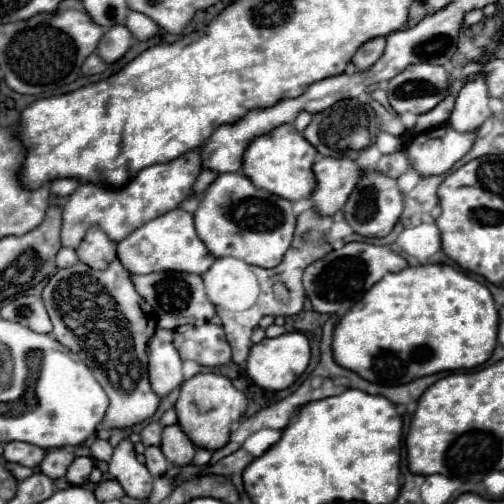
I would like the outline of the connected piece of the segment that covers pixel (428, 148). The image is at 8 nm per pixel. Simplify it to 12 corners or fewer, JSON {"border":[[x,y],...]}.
{"border":[[450,125],[418,133],[404,149],[420,177],[446,173],[476,133]]}

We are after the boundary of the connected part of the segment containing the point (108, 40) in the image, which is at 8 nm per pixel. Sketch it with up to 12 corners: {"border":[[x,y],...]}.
{"border":[[124,25],[112,27],[98,43],[104,63],[118,61],[132,45]]}

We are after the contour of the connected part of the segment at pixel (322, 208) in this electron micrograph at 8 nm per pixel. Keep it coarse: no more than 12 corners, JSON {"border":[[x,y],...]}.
{"border":[[354,159],[314,163],[318,215],[346,205],[362,167]]}

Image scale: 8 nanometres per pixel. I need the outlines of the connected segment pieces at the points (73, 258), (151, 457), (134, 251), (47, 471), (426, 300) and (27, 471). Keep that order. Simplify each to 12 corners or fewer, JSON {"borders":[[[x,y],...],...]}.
{"borders":[[[62,247],[56,255],[60,269],[78,263],[76,251]],[[146,447],[146,467],[154,477],[168,471],[160,447]],[[172,209],[118,243],[130,273],[204,275],[194,215]],[[50,449],[40,469],[50,479],[66,475],[72,449]],[[406,267],[334,329],[338,365],[404,385],[496,347],[492,293]],[[6,462],[6,469],[17,481],[33,474],[33,470],[22,465]]]}

